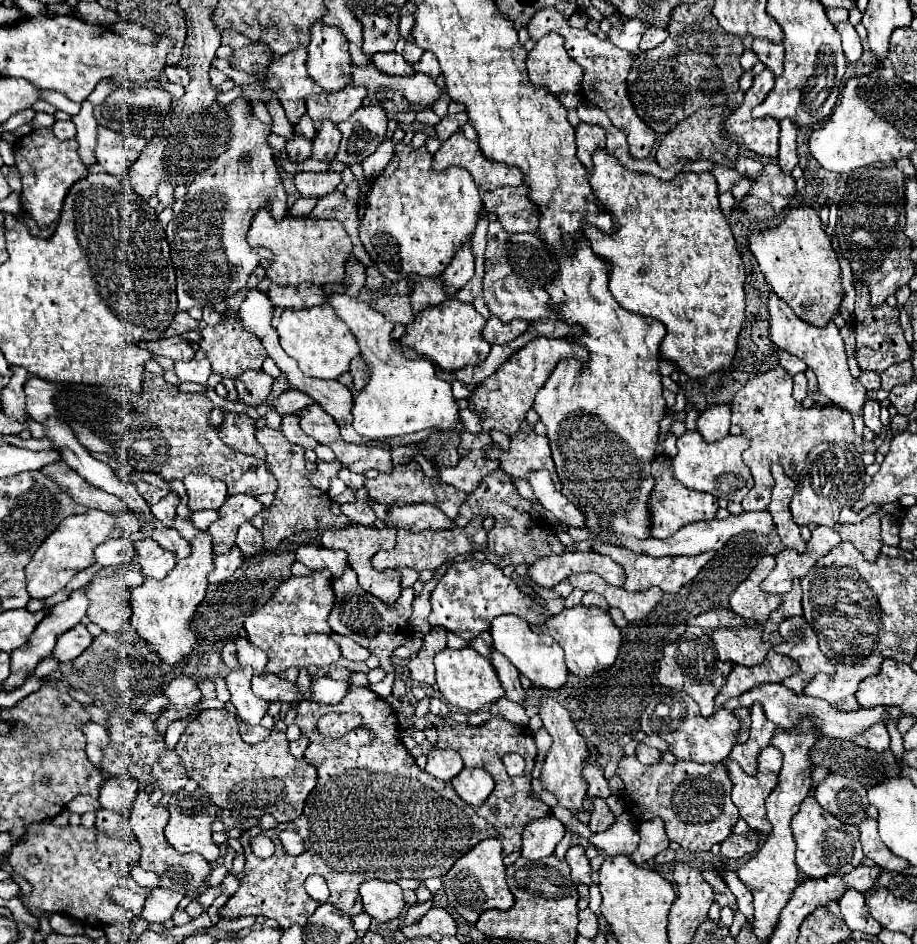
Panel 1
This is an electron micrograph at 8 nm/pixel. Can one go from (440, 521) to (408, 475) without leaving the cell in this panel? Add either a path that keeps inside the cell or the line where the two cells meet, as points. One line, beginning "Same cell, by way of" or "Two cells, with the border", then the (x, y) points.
Two cells, with the border (371, 500), (390, 506), (421, 503), (436, 505), (441, 508), (441, 511), (449, 519), (455, 521)

